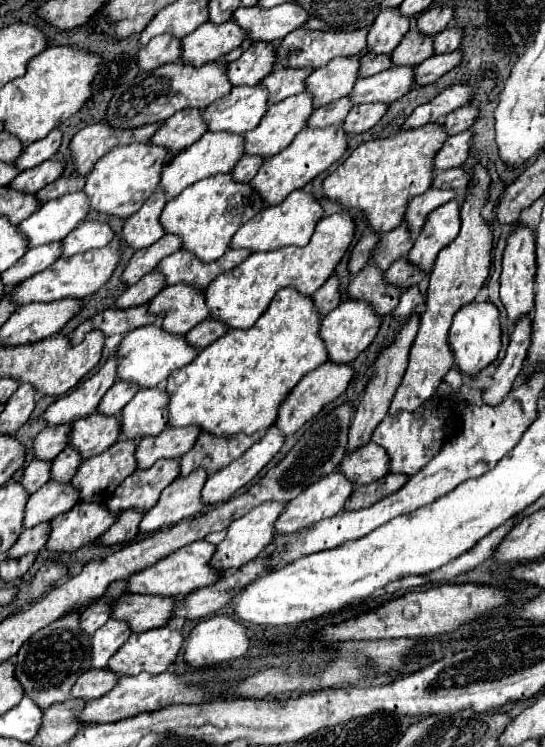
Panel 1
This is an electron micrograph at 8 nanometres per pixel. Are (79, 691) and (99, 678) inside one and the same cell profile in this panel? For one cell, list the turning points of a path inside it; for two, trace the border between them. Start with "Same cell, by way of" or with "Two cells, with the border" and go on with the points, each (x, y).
Same cell, by way of (86, 683)

